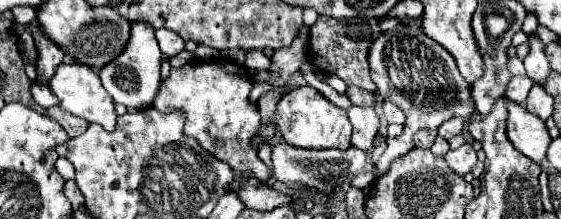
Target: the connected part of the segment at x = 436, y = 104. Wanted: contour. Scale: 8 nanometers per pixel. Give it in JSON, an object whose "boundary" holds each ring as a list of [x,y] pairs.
{"boundary":[[[403,24],[391,32],[383,32],[373,46],[369,48],[369,64],[371,64],[371,78],[377,84],[377,92],[395,104],[403,108],[407,114],[405,130],[399,138],[389,138],[387,148],[381,154],[377,166],[375,166],[375,178],[373,182],[363,190],[365,200],[369,200],[375,194],[377,178],[387,172],[391,162],[403,154],[407,154],[413,148],[413,134],[423,128],[439,128],[445,120],[453,116],[469,118],[473,110],[471,100],[471,88],[463,80],[463,76],[457,70],[457,64],[453,56],[435,40],[423,34],[421,28]]]}

